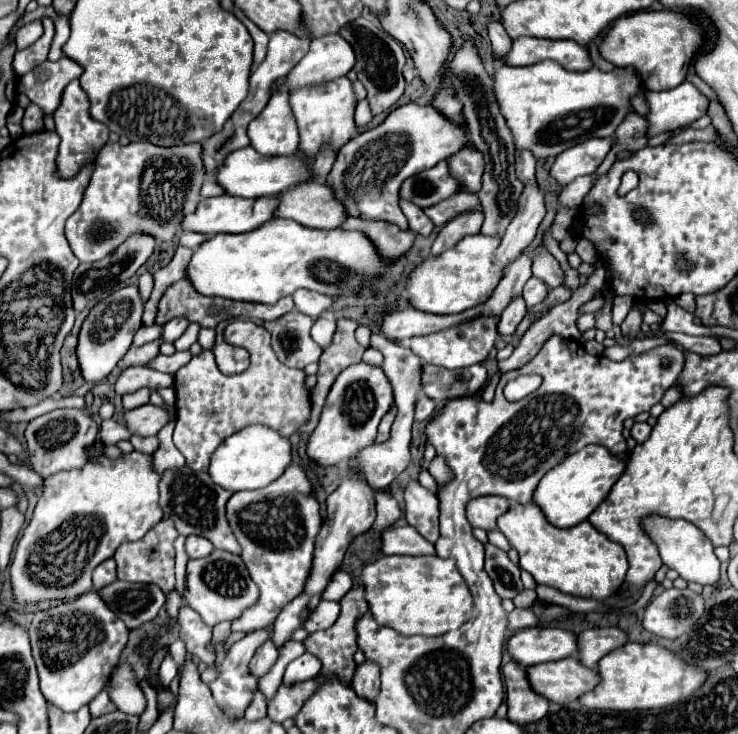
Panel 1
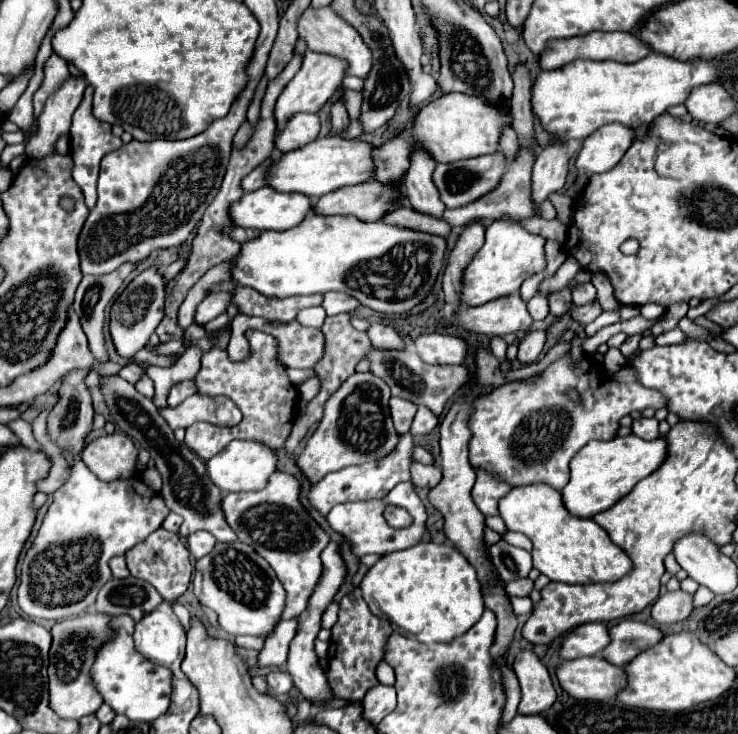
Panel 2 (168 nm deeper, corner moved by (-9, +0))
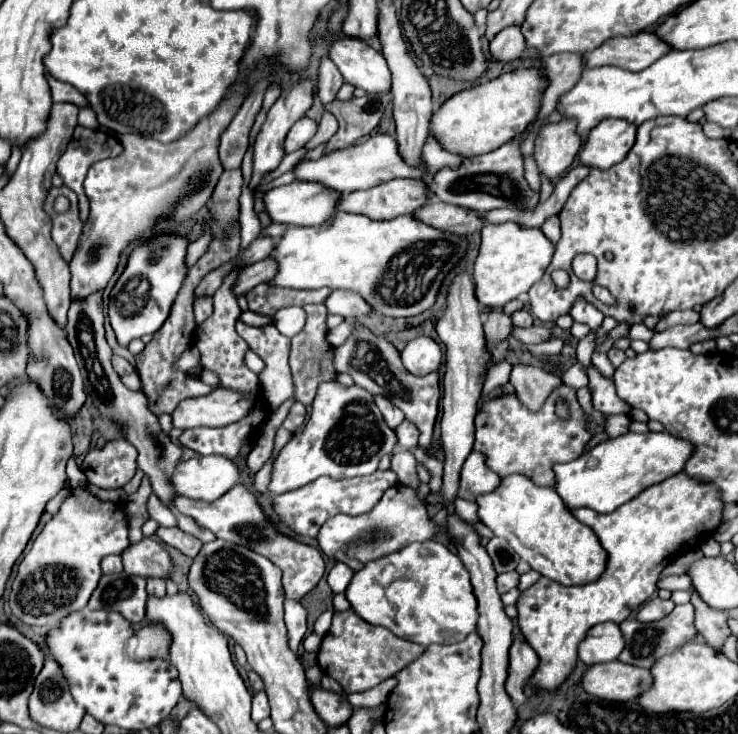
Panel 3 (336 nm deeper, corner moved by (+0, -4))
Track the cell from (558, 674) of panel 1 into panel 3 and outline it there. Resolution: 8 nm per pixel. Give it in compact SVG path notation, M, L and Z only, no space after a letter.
M622 661L598 663L588 667L582 689L598 699L634 701L652 685L650 669L634 667Z

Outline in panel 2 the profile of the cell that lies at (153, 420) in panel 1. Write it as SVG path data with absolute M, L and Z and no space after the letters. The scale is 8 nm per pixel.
M191 395L177 407L159 409L161 417L175 431L179 427L189 427L197 421L207 421L221 427L233 427L241 421L241 411L235 403L225 397L207 397L207 395Z

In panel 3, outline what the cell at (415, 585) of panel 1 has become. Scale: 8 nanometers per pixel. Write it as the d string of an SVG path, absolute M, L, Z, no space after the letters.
M438 541L412 543L402 551L366 563L354 573L346 599L354 613L370 625L386 625L396 631L396 623L410 621L414 625L410 641L420 645L458 643L476 629L478 621L470 575L460 557Z

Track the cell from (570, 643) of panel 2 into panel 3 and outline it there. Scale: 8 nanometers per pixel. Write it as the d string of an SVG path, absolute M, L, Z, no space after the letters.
M600 623L594 625L586 639L580 643L578 655L586 665L616 661L624 649L624 635L616 623Z

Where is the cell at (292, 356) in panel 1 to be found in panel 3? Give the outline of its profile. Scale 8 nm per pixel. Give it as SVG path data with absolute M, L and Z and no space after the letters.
M240 322L236 325L236 331L240 332L248 347L264 359L266 367L258 373L258 379L264 387L268 405L276 411L284 401L294 397L294 381L288 365L290 339L284 337L274 325L248 327Z

